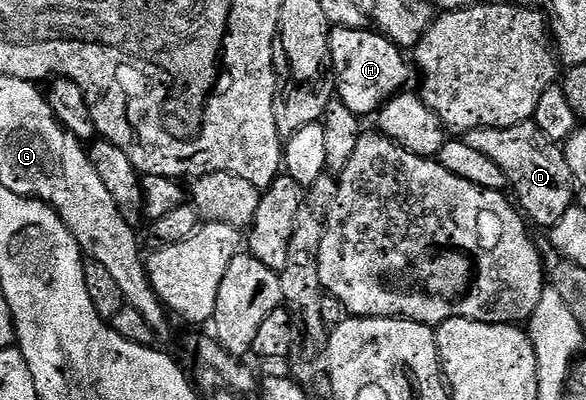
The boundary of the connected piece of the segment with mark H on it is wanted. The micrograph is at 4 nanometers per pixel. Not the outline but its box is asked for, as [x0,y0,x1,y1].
[331,27,409,117]

